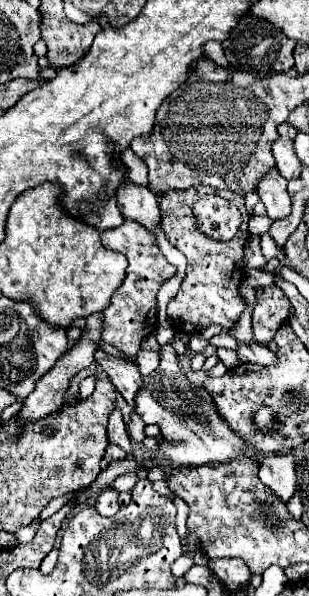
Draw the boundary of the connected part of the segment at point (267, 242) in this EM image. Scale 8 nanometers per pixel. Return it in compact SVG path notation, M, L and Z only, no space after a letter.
M263 234L263 236L261 236L261 252L263 252L263 256L265 256L267 260L269 260L269 258L277 258L281 266L293 268L293 266L289 264L289 260L287 260L285 252L283 252L275 242L273 242L273 238L271 238L269 234Z

